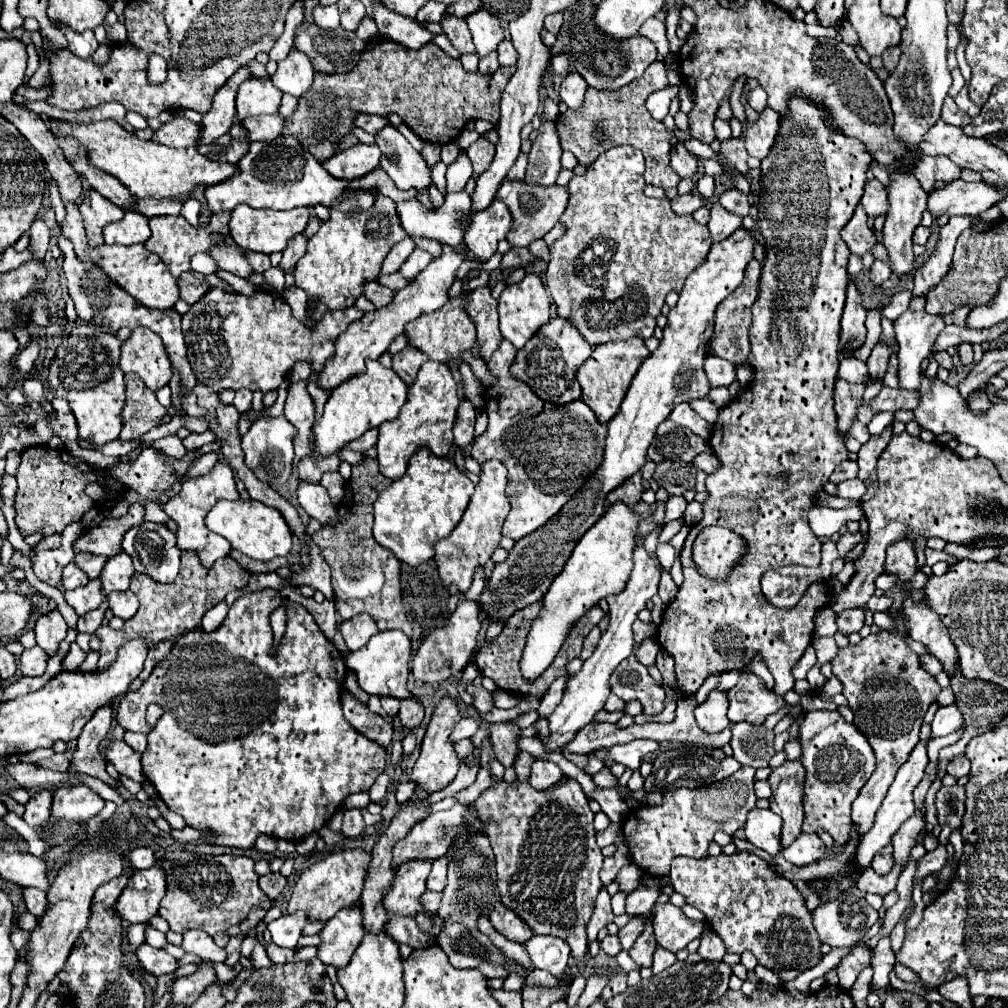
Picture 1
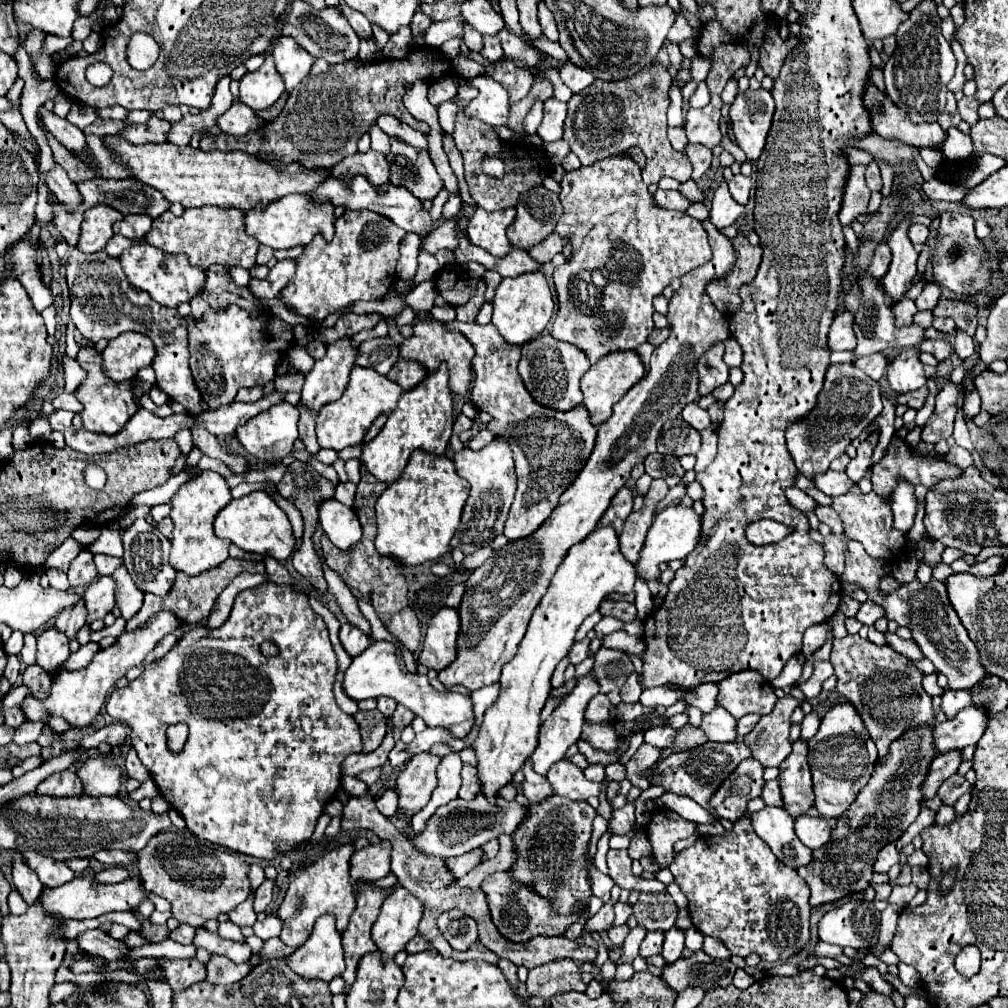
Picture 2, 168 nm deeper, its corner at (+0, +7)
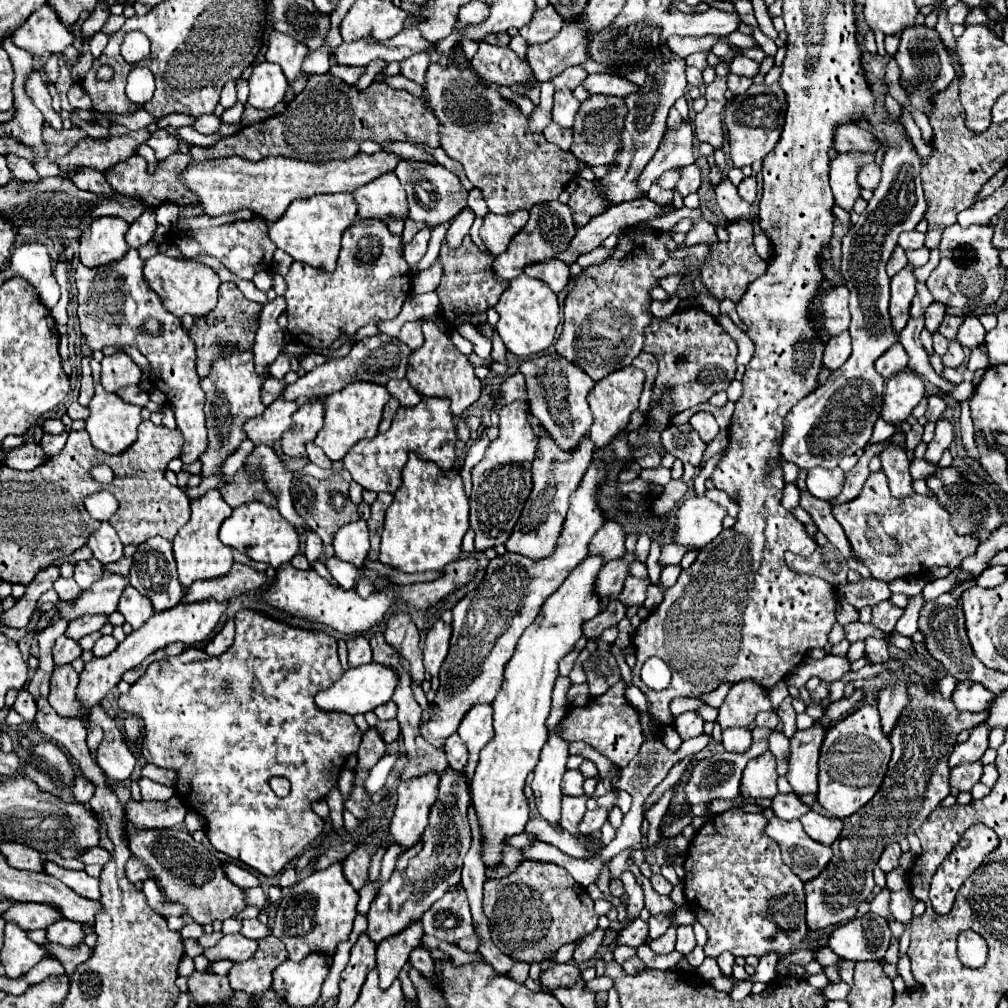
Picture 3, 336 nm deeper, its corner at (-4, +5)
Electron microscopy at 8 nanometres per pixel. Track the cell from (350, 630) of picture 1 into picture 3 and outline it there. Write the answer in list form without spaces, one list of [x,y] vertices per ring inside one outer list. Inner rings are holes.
[[[354,635],[348,639],[348,663],[350,667],[358,667],[372,661],[372,647],[364,635]]]

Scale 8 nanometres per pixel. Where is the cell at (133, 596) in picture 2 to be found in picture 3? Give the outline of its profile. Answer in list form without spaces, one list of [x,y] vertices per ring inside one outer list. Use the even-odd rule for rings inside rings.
[[[128,585],[122,595],[120,595],[120,603],[118,603],[118,611],[126,617],[126,621],[138,629],[142,627],[142,623],[154,615],[154,607],[148,601],[146,595],[138,593],[132,585]]]

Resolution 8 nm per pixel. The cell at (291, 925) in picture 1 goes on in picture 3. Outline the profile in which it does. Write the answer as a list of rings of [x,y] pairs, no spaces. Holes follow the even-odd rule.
[[[246,919],[246,921],[242,921],[240,933],[248,939],[264,939],[270,935],[270,929],[268,929],[268,925],[260,923],[258,919]]]

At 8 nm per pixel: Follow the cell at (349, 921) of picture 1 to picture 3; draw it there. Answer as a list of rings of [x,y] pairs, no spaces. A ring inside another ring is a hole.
[[[306,955],[300,963],[286,961],[274,971],[272,987],[296,1007],[310,1007],[320,999],[320,989],[330,975],[332,963],[326,955]]]

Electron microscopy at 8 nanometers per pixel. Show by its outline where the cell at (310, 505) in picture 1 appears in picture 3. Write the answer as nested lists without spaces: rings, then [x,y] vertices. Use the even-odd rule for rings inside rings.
[[[358,519],[340,527],[334,535],[336,557],[352,563],[358,569],[364,565],[368,549],[370,549],[370,543],[368,543],[368,529],[364,519]]]

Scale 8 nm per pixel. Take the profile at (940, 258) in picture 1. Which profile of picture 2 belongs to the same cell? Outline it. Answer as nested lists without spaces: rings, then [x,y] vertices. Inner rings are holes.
[[[928,281],[922,295],[916,299],[916,307],[918,307],[918,311],[932,311],[938,305],[938,301],[940,301],[940,287],[932,285],[932,281]]]

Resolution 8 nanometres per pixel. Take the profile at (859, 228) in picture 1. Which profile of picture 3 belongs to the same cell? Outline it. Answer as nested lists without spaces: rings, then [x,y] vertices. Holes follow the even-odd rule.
[[[840,153],[836,159],[830,161],[830,187],[836,199],[836,205],[840,205],[846,211],[854,209],[854,203],[860,199],[860,185],[856,185],[856,173],[860,167],[874,161],[874,155],[868,153]]]

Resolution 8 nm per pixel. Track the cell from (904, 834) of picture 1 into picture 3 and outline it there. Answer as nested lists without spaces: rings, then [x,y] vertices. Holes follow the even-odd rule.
[[[974,727],[970,731],[970,739],[964,743],[958,743],[950,755],[950,767],[958,767],[960,763],[972,763],[982,757],[982,753],[988,747],[988,729],[986,727]]]

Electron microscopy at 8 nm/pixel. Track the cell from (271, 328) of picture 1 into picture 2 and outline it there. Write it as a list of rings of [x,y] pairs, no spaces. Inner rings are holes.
[[[232,305],[224,313],[206,313],[204,319],[192,321],[188,317],[188,339],[190,339],[190,369],[196,381],[196,387],[202,395],[202,401],[208,403],[208,409],[218,409],[222,405],[230,405],[242,387],[256,387],[274,381],[276,363],[282,357],[282,351],[292,343],[292,327],[286,325],[276,315],[264,311],[260,317],[252,319],[244,309]]]

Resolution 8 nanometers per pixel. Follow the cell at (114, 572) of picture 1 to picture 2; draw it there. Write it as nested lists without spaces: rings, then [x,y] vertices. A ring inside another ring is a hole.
[[[100,577],[98,583],[92,583],[84,593],[86,605],[86,621],[92,623],[96,619],[104,619],[114,609],[114,583],[112,577]]]

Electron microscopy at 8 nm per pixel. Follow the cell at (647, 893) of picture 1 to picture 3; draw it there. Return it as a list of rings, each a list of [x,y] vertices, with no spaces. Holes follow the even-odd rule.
[[[598,927],[592,935],[584,937],[584,939],[580,941],[580,945],[576,947],[576,951],[574,951],[574,961],[576,961],[576,963],[584,963],[584,961],[592,959],[606,933],[608,933],[608,929],[600,929],[600,927]]]

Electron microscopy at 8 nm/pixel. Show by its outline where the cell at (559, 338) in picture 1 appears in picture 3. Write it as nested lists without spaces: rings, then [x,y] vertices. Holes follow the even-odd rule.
[[[548,351],[540,357],[534,357],[532,361],[524,361],[520,365],[520,373],[526,377],[530,411],[540,419],[548,435],[564,451],[570,451],[592,425],[592,413],[586,395],[592,389],[594,381],[580,367],[568,363],[568,359],[562,359],[556,351]]]

